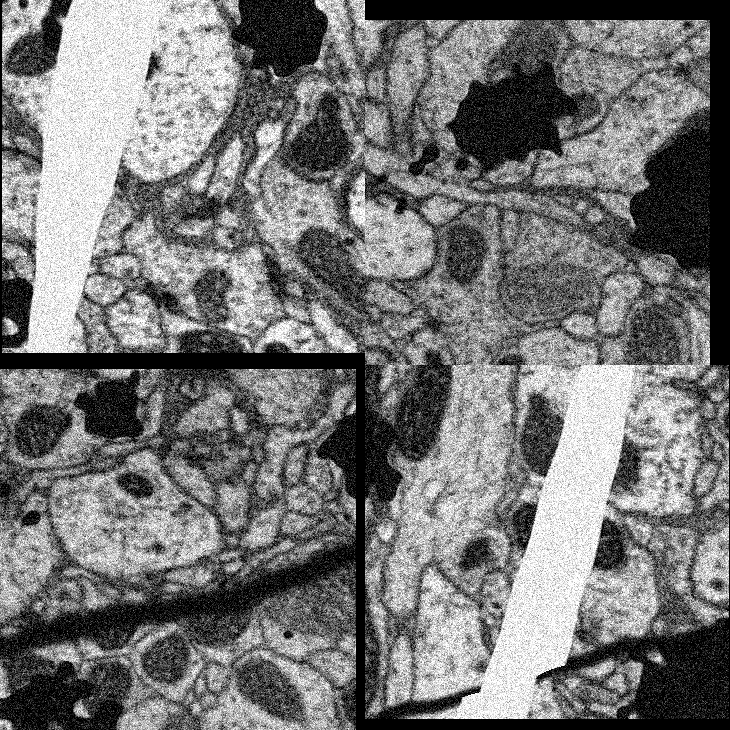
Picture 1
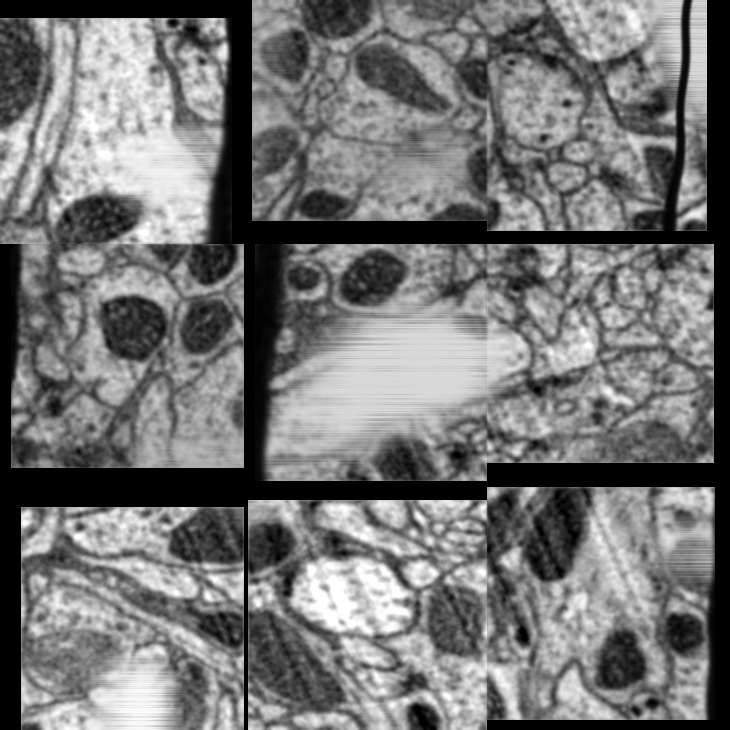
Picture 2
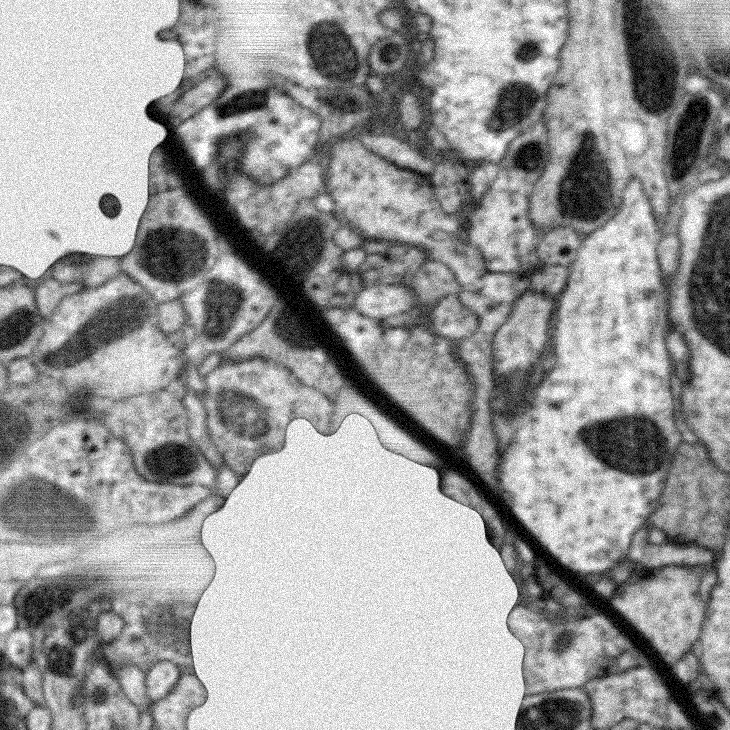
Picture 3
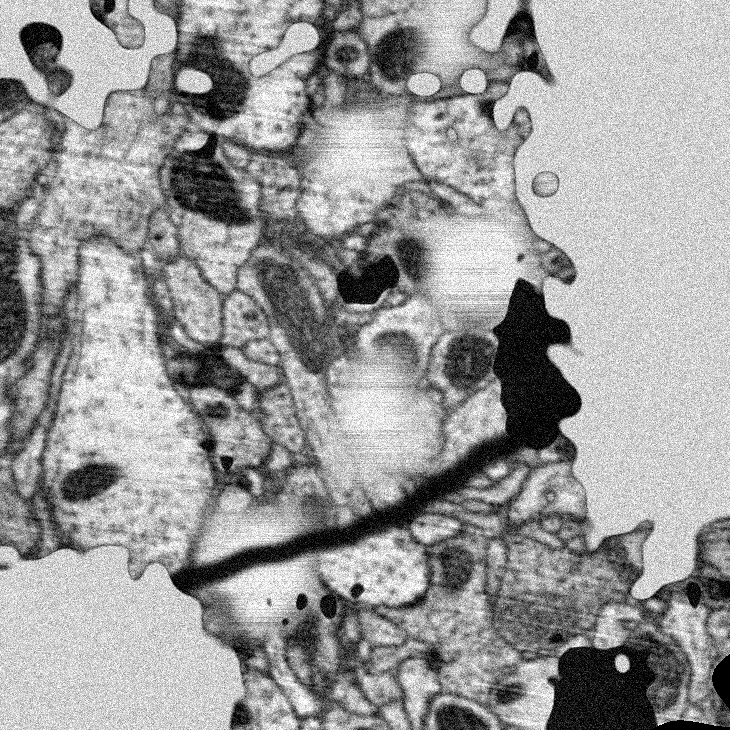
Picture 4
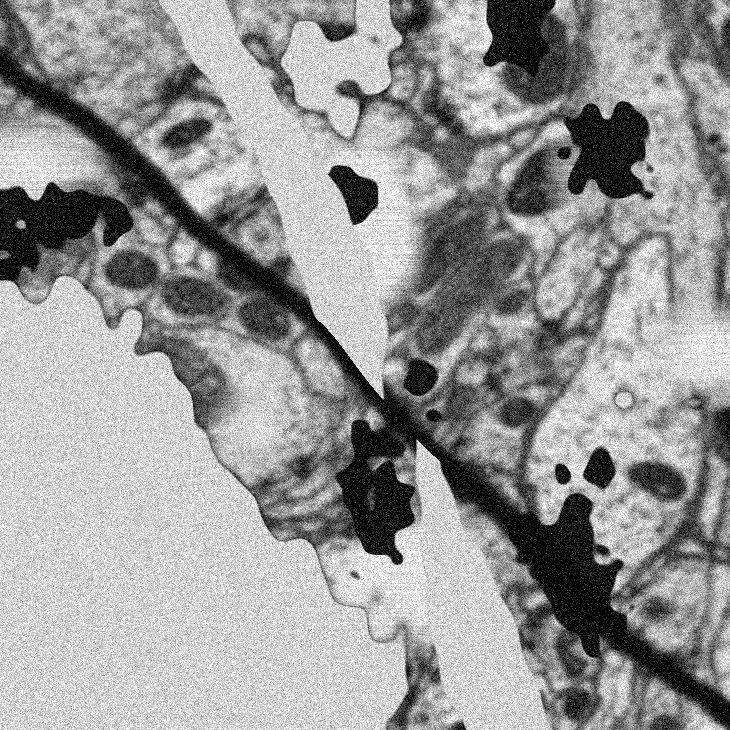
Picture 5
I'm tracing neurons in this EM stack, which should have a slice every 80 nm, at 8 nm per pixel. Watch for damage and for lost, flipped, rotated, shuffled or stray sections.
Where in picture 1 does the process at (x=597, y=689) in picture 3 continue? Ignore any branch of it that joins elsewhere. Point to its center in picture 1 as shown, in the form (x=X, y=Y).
(x=134, y=323)

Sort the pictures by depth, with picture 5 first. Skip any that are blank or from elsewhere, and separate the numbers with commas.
5, 4, 1, 2, 3

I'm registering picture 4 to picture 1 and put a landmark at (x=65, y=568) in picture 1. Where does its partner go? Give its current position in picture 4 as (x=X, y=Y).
(x=412, y=185)

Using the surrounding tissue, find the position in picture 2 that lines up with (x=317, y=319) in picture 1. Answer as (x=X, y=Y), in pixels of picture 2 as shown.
(x=255, y=707)

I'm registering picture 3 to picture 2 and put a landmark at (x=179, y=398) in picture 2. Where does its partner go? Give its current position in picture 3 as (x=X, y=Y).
(x=322, y=399)

